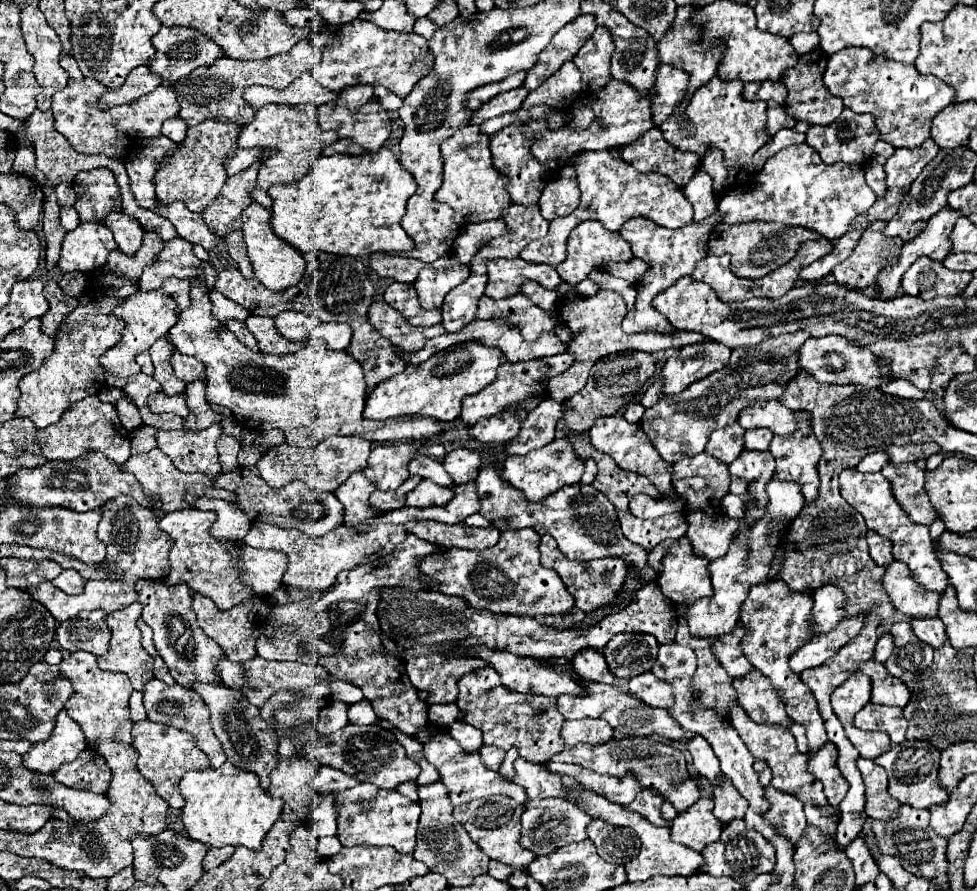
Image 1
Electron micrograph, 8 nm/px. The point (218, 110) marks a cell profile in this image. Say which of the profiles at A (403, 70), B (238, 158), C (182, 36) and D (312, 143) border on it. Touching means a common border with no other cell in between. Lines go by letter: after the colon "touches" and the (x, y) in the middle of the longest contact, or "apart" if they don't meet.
A: touches (317, 51)
B: apart
C: touches (197, 68)
D: touches (252, 119)

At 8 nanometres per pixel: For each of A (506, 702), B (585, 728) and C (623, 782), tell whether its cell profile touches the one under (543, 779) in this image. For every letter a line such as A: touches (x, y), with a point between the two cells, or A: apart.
A: touches (531, 762)
B: apart
C: touches (551, 770)

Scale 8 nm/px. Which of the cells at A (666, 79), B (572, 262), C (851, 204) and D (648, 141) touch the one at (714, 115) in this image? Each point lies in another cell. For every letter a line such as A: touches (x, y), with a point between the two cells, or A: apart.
A: touches (665, 119)
B: apart
C: touches (744, 184)
D: touches (675, 146)

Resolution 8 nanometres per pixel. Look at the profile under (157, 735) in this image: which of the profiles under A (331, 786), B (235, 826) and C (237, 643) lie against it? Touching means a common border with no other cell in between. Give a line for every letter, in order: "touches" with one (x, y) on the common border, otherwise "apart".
A: apart
B: touches (180, 781)
C: apart

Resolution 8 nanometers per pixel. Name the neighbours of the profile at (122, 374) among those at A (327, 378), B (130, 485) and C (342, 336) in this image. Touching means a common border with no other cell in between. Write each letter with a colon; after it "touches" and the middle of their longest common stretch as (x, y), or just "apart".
A: touches (173, 324)
B: apart
C: apart

